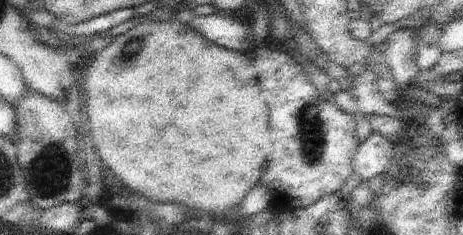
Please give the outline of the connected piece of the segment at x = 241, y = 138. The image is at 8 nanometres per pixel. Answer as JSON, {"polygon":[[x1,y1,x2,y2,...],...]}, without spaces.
{"polygon":[[175,16,172,18,168,18,168,20,148,20,142,24,138,24,134,26,134,28,124,32,117,37,112,38,112,40,102,49,98,51,96,55,96,59,91,62,89,67,87,68,87,75,83,78,81,83,82,89,82,100,83,100,83,119,85,123,85,130,83,132,86,148,95,152,100,156,102,162,105,164,106,168,109,168,115,175,120,176,121,180,125,183,125,186,128,186,132,192,136,192,136,194,140,194,140,196,146,196,148,200,152,200,152,202,162,202,162,204,182,204,183,206,190,206,190,208,194,208,194,212,198,213,200,216,213,216,214,218,224,217,228,211,234,209,238,204,248,196,248,193,258,182,261,181,262,176,264,176,264,172,267,171,268,162,273,155,273,140,270,136,270,123,269,123,269,108,266,104,263,96,261,95,261,88,258,80,258,75,256,69,254,68,254,62,251,56,244,56,244,54,240,54,240,52,234,52,234,50,226,50,226,48,220,48,220,46,216,46,216,44,212,44,206,36,202,36,198,30,194,30,192,26,188,26,188,24,183,24]]}

